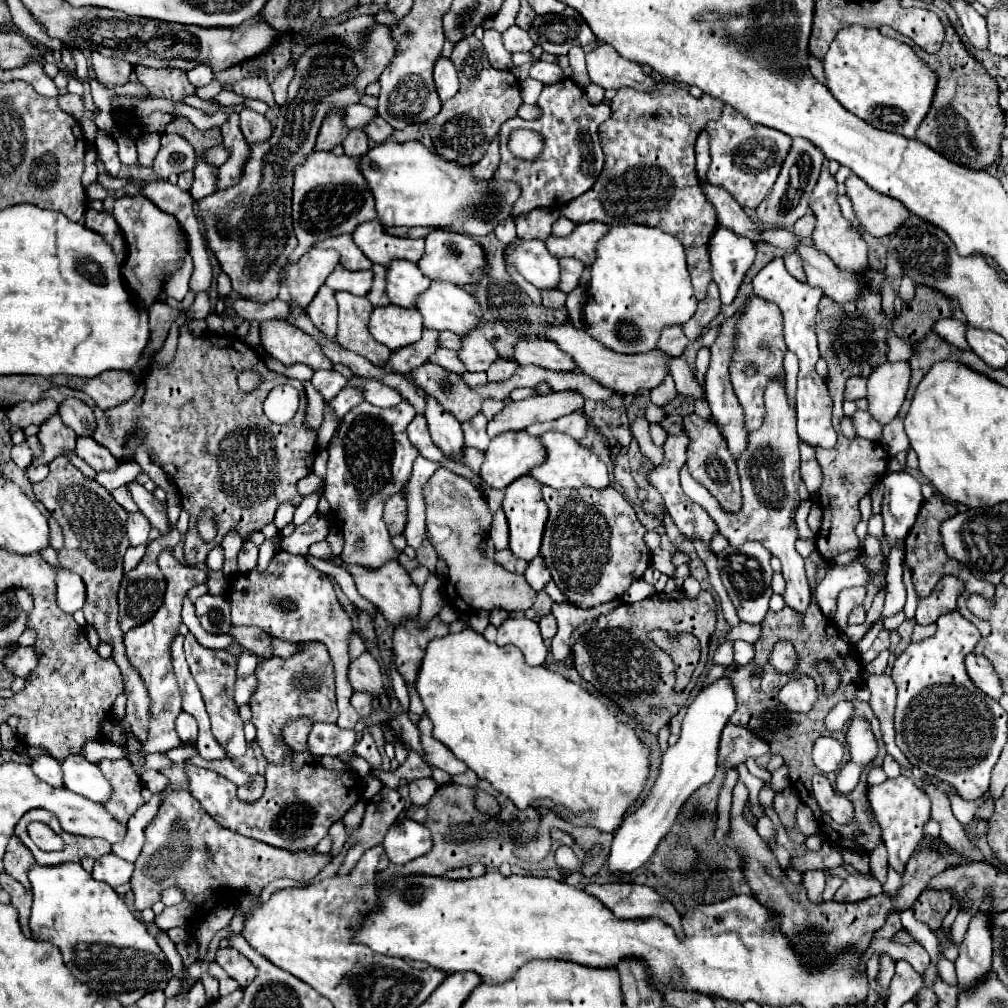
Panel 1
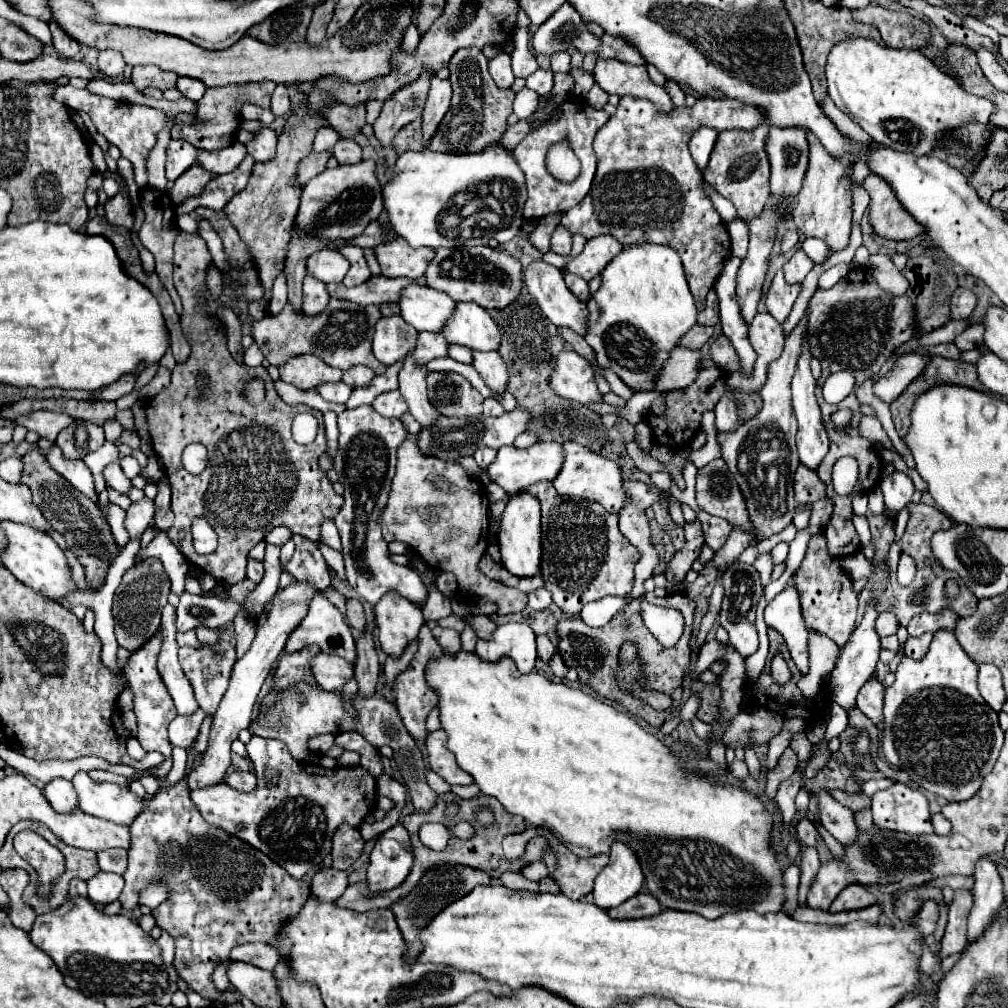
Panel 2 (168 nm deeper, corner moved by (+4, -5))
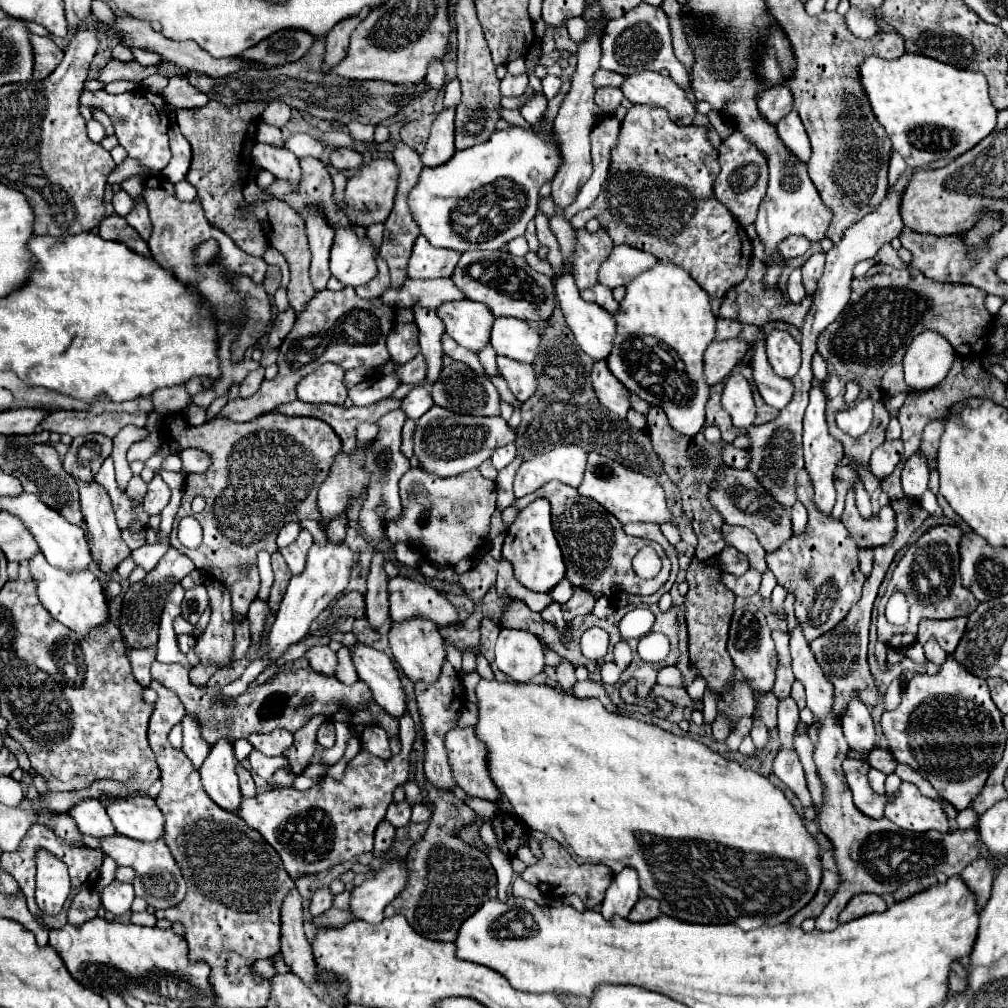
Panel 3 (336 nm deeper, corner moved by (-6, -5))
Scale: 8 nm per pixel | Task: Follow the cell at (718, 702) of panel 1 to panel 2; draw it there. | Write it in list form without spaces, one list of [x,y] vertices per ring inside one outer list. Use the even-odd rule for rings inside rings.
[[[614,843],[610,851],[610,863],[600,871],[594,883],[594,905],[600,909],[612,909],[634,897],[644,885],[640,863],[632,849],[622,843]]]

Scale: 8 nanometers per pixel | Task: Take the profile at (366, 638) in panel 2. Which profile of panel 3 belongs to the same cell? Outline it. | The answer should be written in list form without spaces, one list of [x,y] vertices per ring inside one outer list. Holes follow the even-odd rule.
[[[380,553],[372,555],[370,575],[368,575],[368,591],[366,591],[366,619],[370,621],[372,629],[382,627],[384,621],[388,621],[388,595],[386,595],[386,571],[382,567],[384,557]]]

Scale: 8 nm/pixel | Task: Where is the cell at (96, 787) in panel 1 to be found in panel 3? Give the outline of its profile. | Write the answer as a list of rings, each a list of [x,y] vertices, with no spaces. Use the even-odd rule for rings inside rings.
[[[148,795],[108,799],[106,813],[120,835],[140,841],[154,841],[162,837],[162,811]]]

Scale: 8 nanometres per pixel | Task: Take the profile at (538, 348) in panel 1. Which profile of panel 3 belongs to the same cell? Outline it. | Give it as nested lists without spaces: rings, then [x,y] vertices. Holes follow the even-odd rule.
[[[594,361],[590,381],[600,405],[624,419],[626,411],[630,409],[628,391],[626,387],[622,387],[622,383],[618,383],[618,379],[614,379],[610,369],[606,367],[606,361]]]

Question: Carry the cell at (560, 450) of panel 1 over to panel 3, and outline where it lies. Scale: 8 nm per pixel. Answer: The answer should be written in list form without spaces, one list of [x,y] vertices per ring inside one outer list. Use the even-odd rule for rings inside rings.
[[[588,453],[586,473],[584,473],[584,481],[578,487],[578,493],[598,501],[606,511],[610,511],[614,517],[618,517],[620,523],[630,523],[630,521],[658,523],[658,525],[666,523],[666,521],[672,523],[672,515],[670,515],[666,499],[664,499],[664,489],[652,477],[632,471],[598,453]]]

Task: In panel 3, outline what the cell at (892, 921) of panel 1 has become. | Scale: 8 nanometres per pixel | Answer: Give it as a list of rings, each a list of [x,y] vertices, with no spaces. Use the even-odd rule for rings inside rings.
[[[980,857],[980,859],[976,859],[974,863],[970,863],[970,867],[966,867],[964,871],[962,871],[962,879],[964,879],[964,883],[968,885],[968,889],[974,893],[974,897],[976,897],[976,905],[982,909],[986,903],[988,903],[988,899],[990,899],[990,891],[992,891],[992,883],[990,883],[990,879],[994,879],[992,877],[992,867],[994,867],[994,863],[990,861],[990,859],[986,859],[986,857]]]

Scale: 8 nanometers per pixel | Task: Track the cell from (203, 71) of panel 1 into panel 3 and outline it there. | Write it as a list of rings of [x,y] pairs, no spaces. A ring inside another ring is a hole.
[[[182,75],[170,77],[170,83],[162,91],[162,97],[166,99],[166,103],[174,105],[176,109],[182,109],[182,107],[188,107],[188,109],[190,107],[202,107],[202,105],[206,105],[210,101],[204,93],[194,89],[190,85],[190,81],[186,77],[182,77]]]

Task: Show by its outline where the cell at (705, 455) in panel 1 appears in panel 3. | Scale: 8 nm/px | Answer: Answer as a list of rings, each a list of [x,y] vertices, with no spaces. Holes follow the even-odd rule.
[[[720,467],[716,471],[716,479],[712,481],[712,487],[708,491],[708,501],[712,507],[722,515],[722,519],[730,525],[742,525],[756,533],[760,545],[766,549],[766,553],[778,551],[790,537],[792,537],[792,523],[790,513],[784,507],[778,507],[770,495],[766,495],[766,489],[760,487],[760,483],[754,479],[754,473],[748,469],[734,469],[734,467]]]

